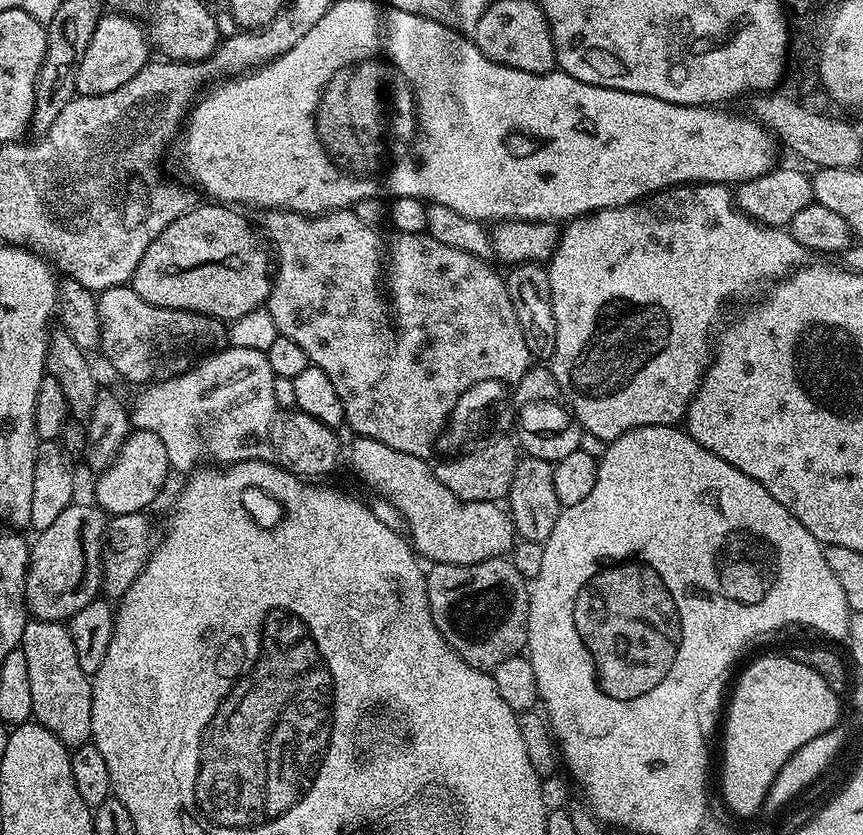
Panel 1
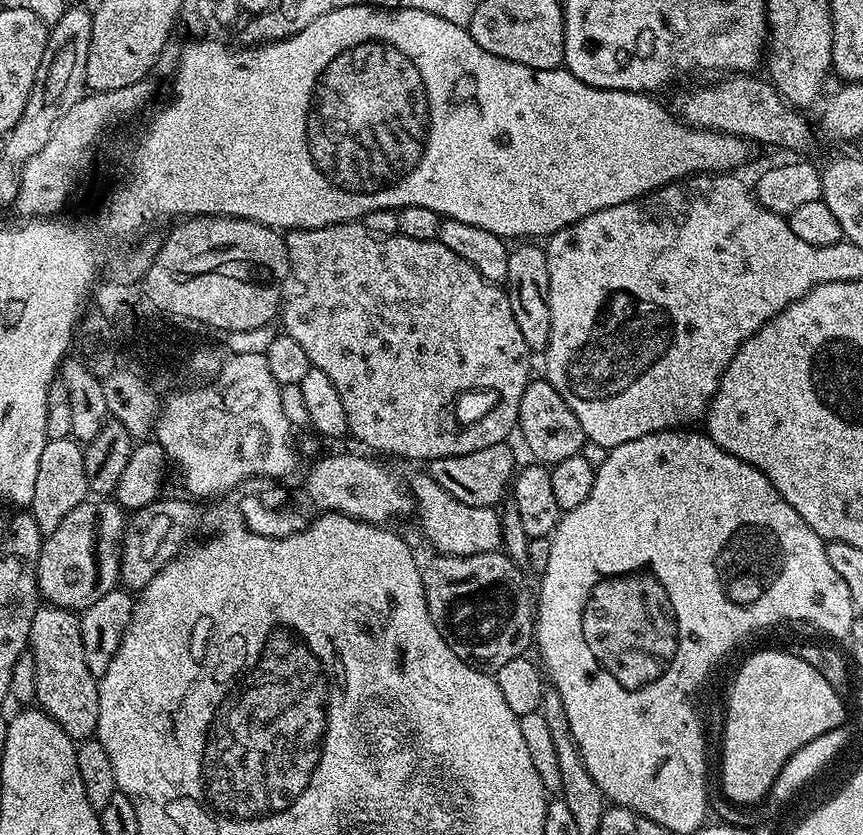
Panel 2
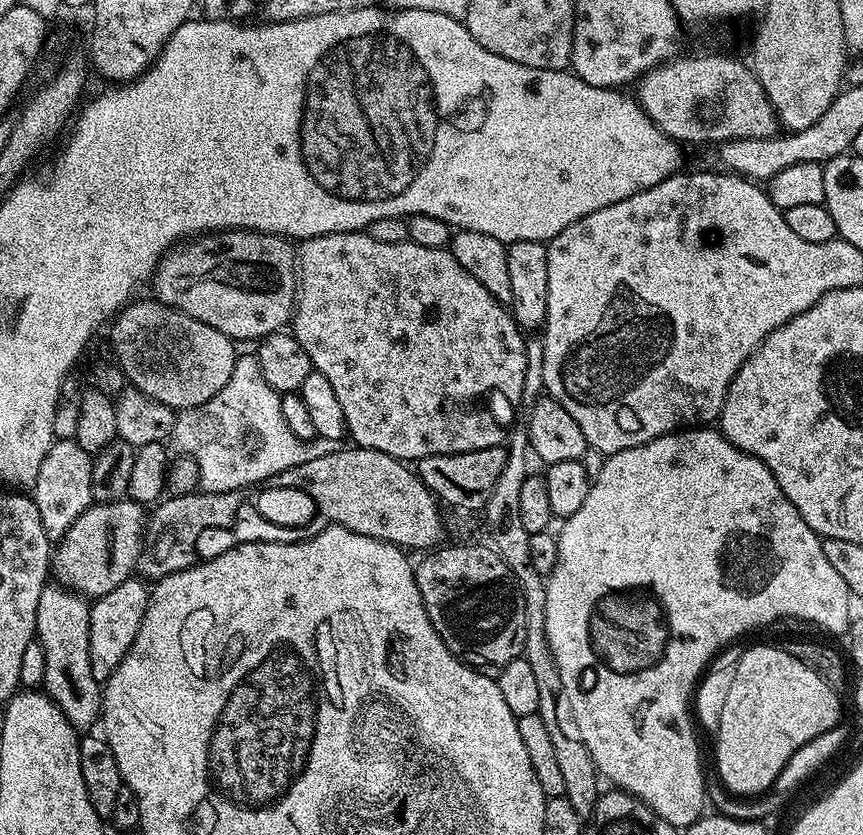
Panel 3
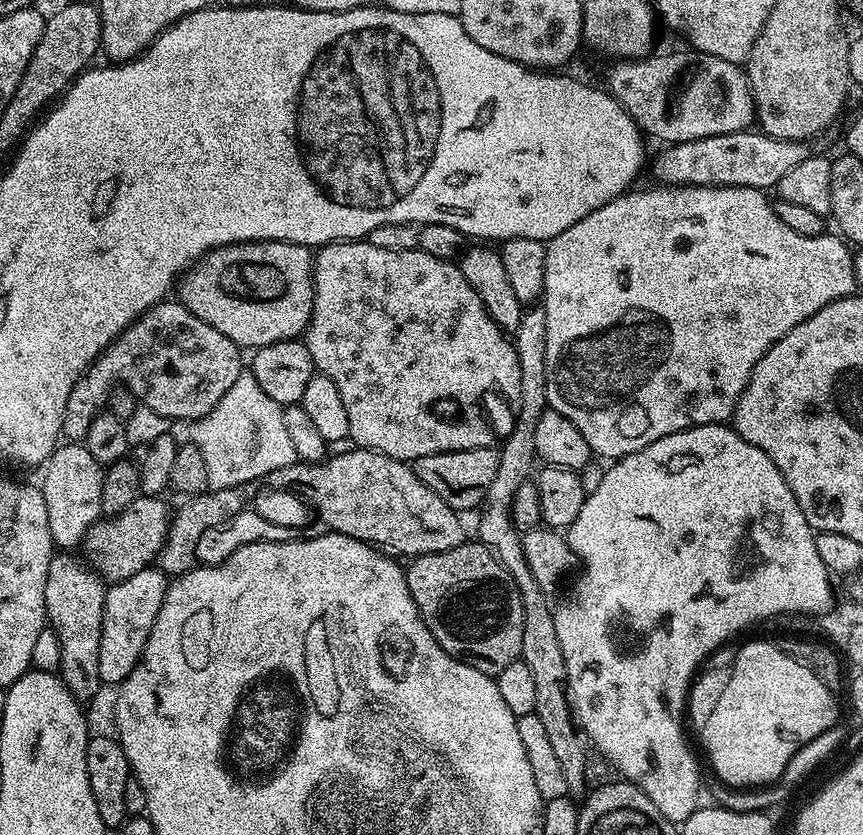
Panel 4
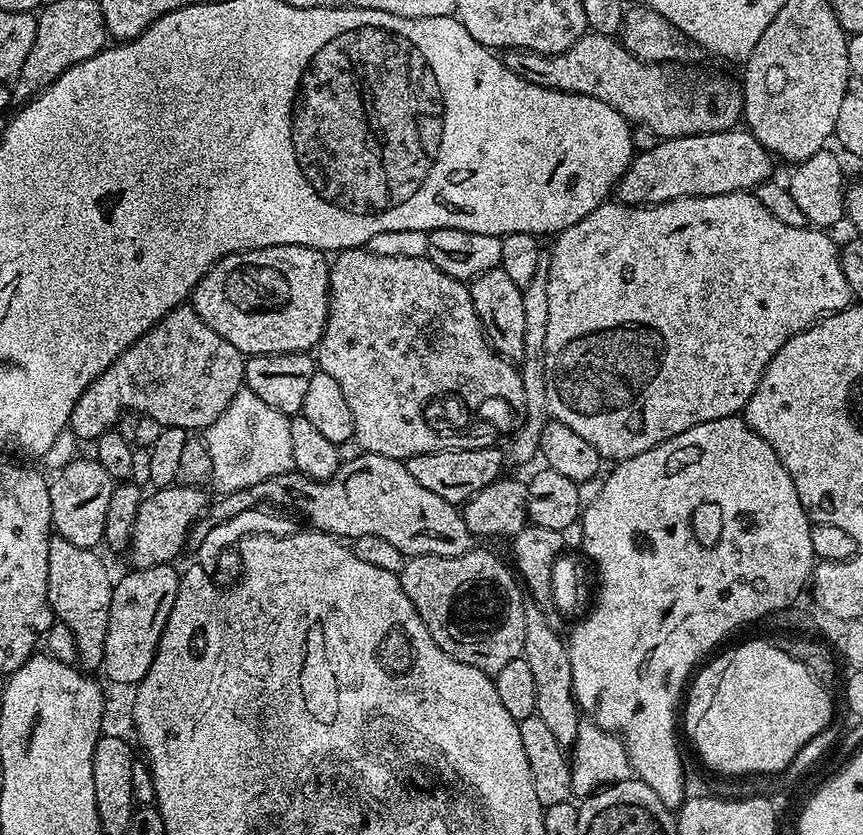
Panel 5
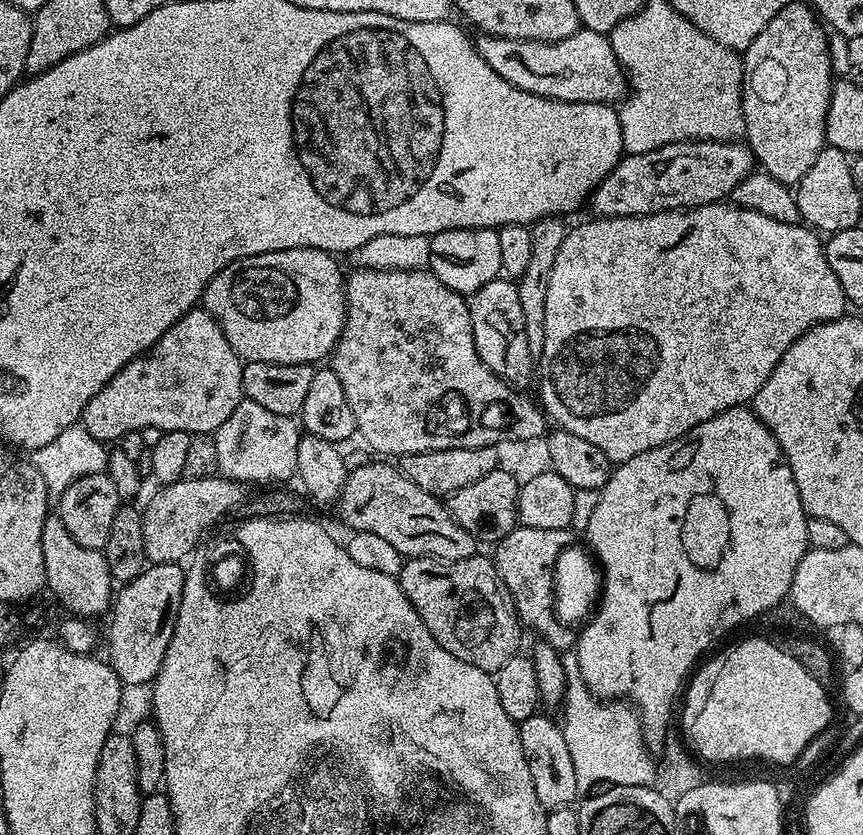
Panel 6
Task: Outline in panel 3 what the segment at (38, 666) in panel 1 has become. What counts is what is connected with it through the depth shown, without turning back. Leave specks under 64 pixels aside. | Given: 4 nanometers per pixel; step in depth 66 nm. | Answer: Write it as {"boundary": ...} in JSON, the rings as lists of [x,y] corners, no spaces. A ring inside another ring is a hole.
{"boundary":[[[55,582],[45,583],[42,595],[38,598],[38,614],[36,615],[35,639],[42,646],[42,654],[46,654],[46,670],[44,671],[43,691],[51,700],[61,716],[68,719],[77,730],[88,730],[92,723],[102,716],[102,684],[94,678],[94,670],[90,670],[90,604],[79,592],[71,592]]]}

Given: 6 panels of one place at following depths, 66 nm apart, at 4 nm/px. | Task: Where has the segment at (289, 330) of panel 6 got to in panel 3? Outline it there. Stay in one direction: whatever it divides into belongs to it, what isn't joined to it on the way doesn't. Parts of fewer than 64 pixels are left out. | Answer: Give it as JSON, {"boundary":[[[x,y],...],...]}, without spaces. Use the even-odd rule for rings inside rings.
{"boundary":[[[239,230],[209,232],[189,239],[167,252],[161,258],[150,284],[156,287],[155,299],[167,308],[190,314],[190,318],[198,318],[198,322],[206,322],[206,326],[222,330],[222,334],[229,336],[233,342],[259,342],[265,336],[281,331],[291,321],[292,309],[296,307],[298,256],[293,245],[282,236]]]}

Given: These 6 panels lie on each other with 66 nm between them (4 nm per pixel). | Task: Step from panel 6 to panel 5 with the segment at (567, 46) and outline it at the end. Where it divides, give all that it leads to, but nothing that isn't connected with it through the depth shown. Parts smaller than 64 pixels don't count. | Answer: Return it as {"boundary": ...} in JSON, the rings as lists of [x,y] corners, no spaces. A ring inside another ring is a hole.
{"boundary":[[[589,30],[582,38],[578,38],[578,42],[574,42],[574,46],[570,46],[570,50],[557,56],[510,48],[503,53],[502,59],[505,66],[514,70],[514,74],[526,78],[526,82],[534,82],[534,86],[598,98],[598,102],[606,102],[606,106],[614,106],[618,114],[622,114],[633,125],[643,126],[656,138],[669,140],[675,136],[726,132],[735,129],[741,123],[744,93],[741,85],[737,81],[735,84],[726,73],[711,72],[708,68],[688,68],[692,66],[681,66],[676,62],[649,64],[648,61],[639,60],[635,54],[626,51],[617,37],[615,40],[614,37],[603,36],[603,34],[605,33],[600,30]]]}

